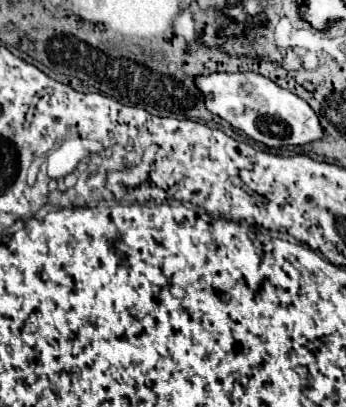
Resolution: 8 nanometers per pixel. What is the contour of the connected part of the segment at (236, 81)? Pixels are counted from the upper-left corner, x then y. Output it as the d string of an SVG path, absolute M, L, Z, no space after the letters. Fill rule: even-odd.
M213 72L201 74L193 78L197 92L203 96L205 108L223 120L227 120L233 128L239 128L253 140L269 146L303 146L315 142L323 136L319 118L309 108L305 100L295 96L293 92L277 86L273 80L255 74L255 72Z

